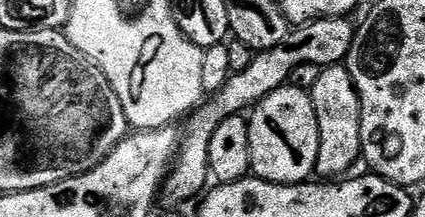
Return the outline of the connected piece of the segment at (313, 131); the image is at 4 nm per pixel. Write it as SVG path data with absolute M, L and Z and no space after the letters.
M289 84L281 86L253 107L248 121L252 140L250 168L253 177L263 178L266 182L279 182L282 186L293 186L305 183L309 179L306 177L314 174L320 148L320 132L307 91Z

